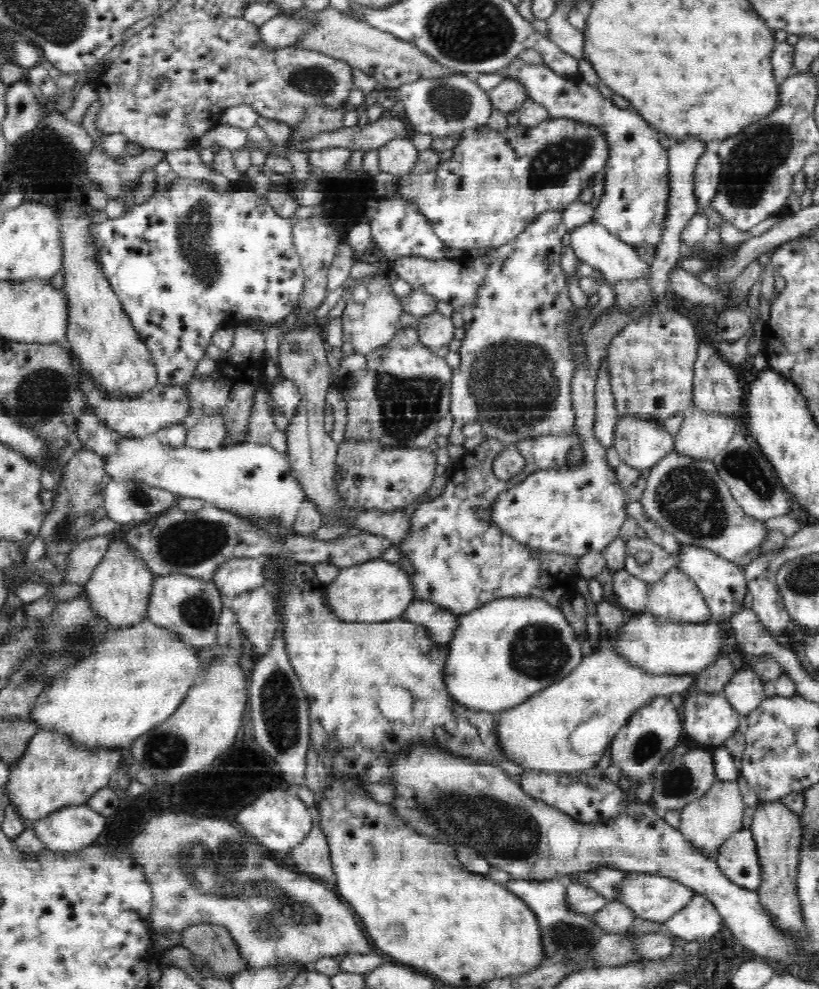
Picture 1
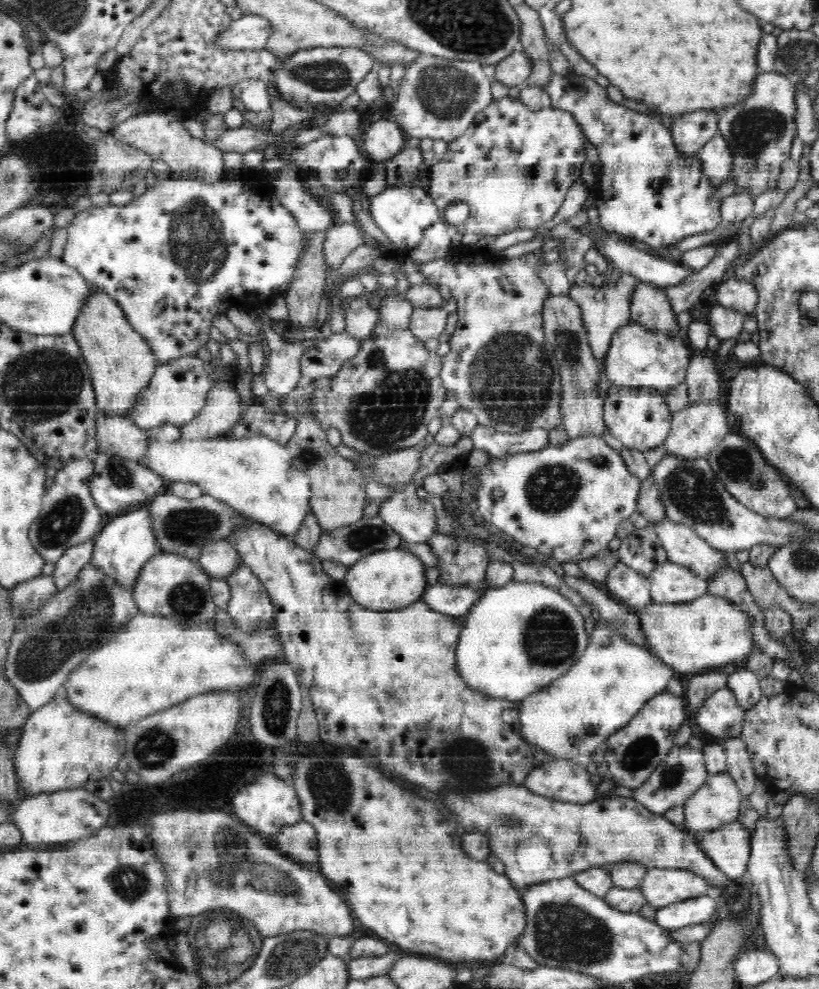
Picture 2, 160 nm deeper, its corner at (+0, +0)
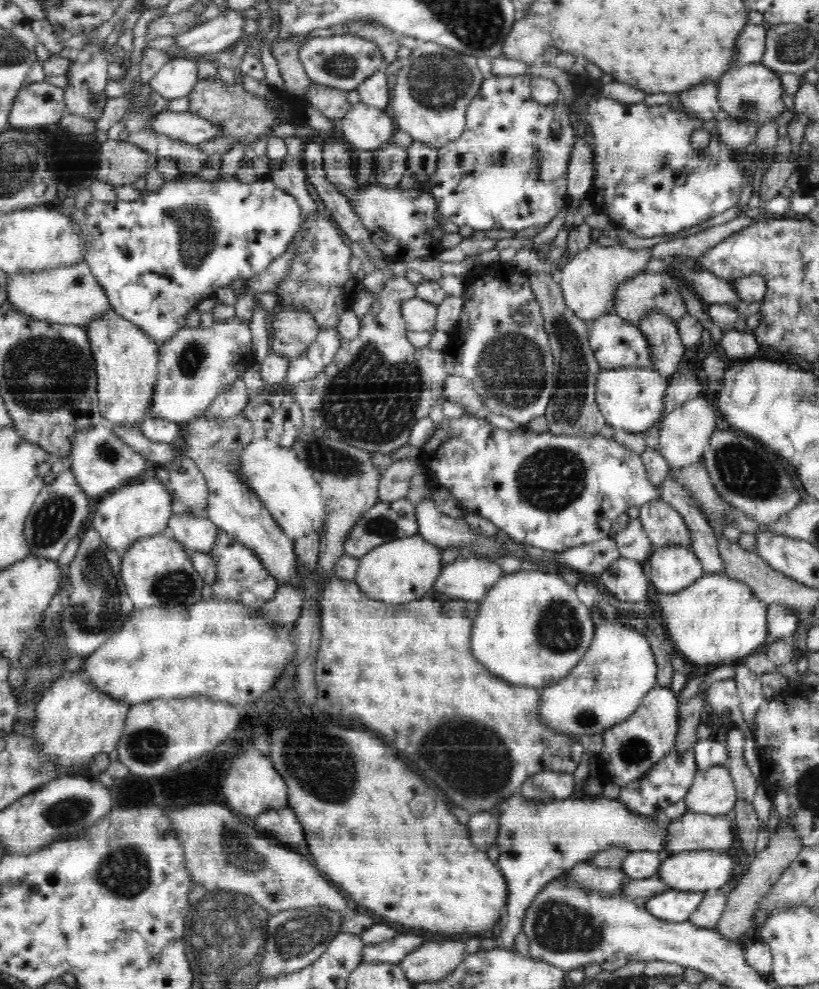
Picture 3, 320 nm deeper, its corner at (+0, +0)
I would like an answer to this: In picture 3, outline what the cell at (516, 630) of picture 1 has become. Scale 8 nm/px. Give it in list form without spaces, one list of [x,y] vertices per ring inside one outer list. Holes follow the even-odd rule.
[[[540,570],[505,574],[479,602],[478,616],[475,616],[470,632],[471,654],[484,670],[490,671],[494,678],[502,679],[502,682],[516,687],[543,689],[568,676],[586,654],[595,632],[591,611],[592,608],[580,601],[575,588],[560,574]]]

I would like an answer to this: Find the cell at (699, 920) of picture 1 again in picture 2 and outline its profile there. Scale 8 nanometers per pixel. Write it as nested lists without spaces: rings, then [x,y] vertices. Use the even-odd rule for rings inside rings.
[[[697,896],[670,904],[656,912],[656,923],[666,931],[678,930],[690,924],[704,924],[714,920],[717,903],[711,896]]]

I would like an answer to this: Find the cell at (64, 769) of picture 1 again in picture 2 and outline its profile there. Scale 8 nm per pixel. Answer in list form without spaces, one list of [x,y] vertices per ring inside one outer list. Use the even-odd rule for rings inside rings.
[[[54,695],[49,702],[28,715],[15,751],[17,781],[26,798],[54,791],[77,790],[89,780],[109,778],[108,774],[116,769],[126,750],[126,742],[120,742],[125,739],[124,730],[90,718],[86,712],[75,711],[62,696]]]

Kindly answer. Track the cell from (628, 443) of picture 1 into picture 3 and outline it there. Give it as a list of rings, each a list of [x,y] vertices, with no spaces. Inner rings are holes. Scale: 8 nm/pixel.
[[[646,367],[601,368],[597,372],[596,401],[605,423],[614,429],[622,428],[642,436],[651,428],[660,427],[665,416],[665,394],[669,378],[668,375]]]

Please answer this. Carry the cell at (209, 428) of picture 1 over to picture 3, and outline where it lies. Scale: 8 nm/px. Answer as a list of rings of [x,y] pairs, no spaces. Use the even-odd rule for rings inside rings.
[[[246,377],[235,380],[226,387],[210,404],[206,415],[210,419],[229,419],[238,416],[249,402],[246,380]]]

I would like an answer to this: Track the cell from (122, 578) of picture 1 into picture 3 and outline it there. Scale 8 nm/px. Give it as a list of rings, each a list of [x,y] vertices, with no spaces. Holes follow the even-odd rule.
[[[154,473],[146,474],[140,482],[127,485],[124,488],[118,488],[112,495],[95,503],[96,512],[94,512],[93,521],[90,522],[96,527],[104,543],[120,556],[122,551],[132,547],[140,539],[162,534],[176,508],[172,503],[172,495],[168,492],[167,486],[158,481]]]

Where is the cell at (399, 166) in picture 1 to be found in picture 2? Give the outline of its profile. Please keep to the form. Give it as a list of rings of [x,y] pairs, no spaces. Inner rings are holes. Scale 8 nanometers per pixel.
[[[379,119],[362,129],[362,145],[373,161],[394,158],[405,146],[406,132],[396,122]]]

